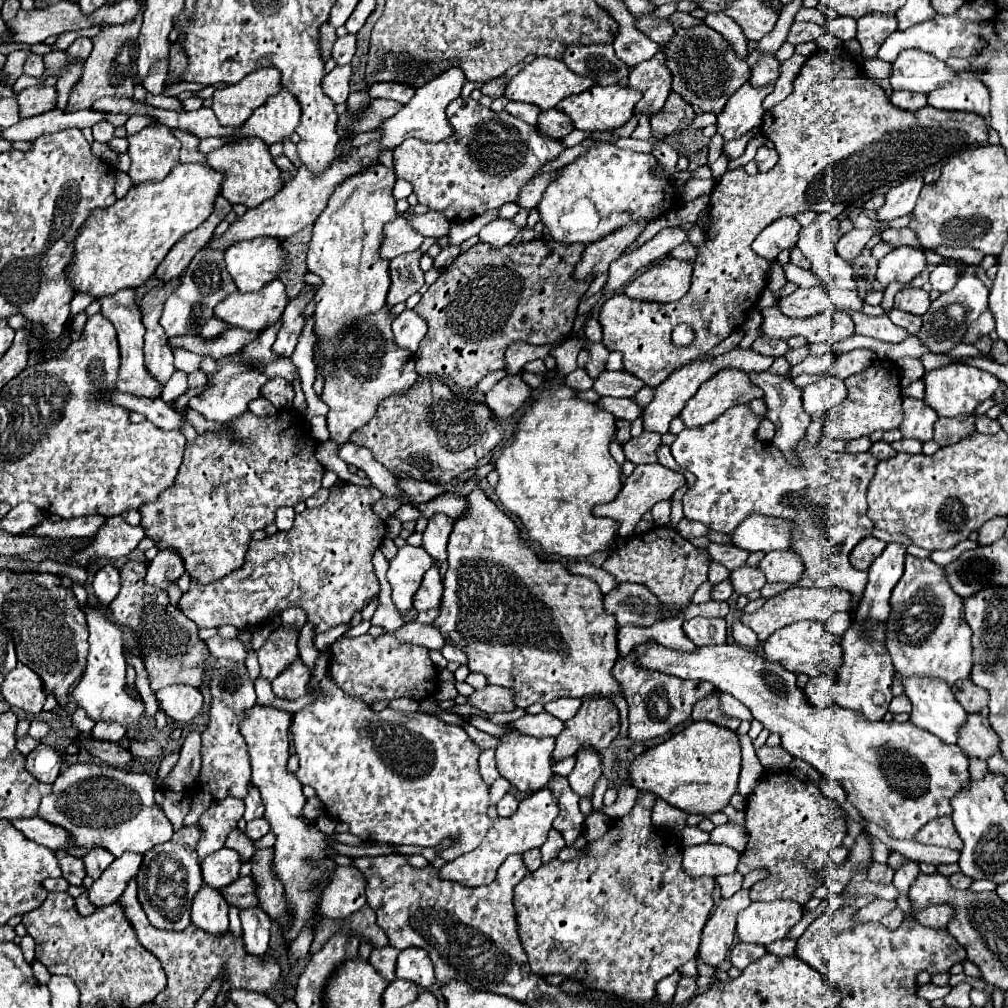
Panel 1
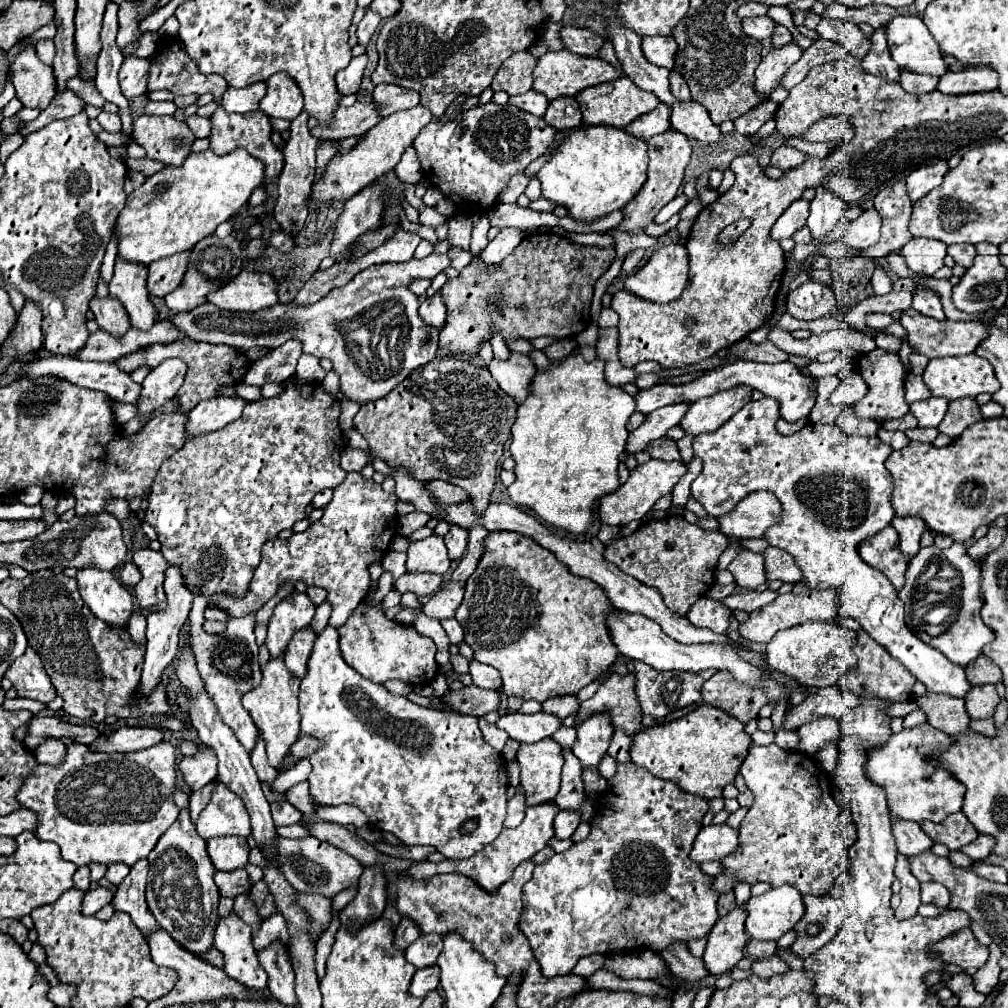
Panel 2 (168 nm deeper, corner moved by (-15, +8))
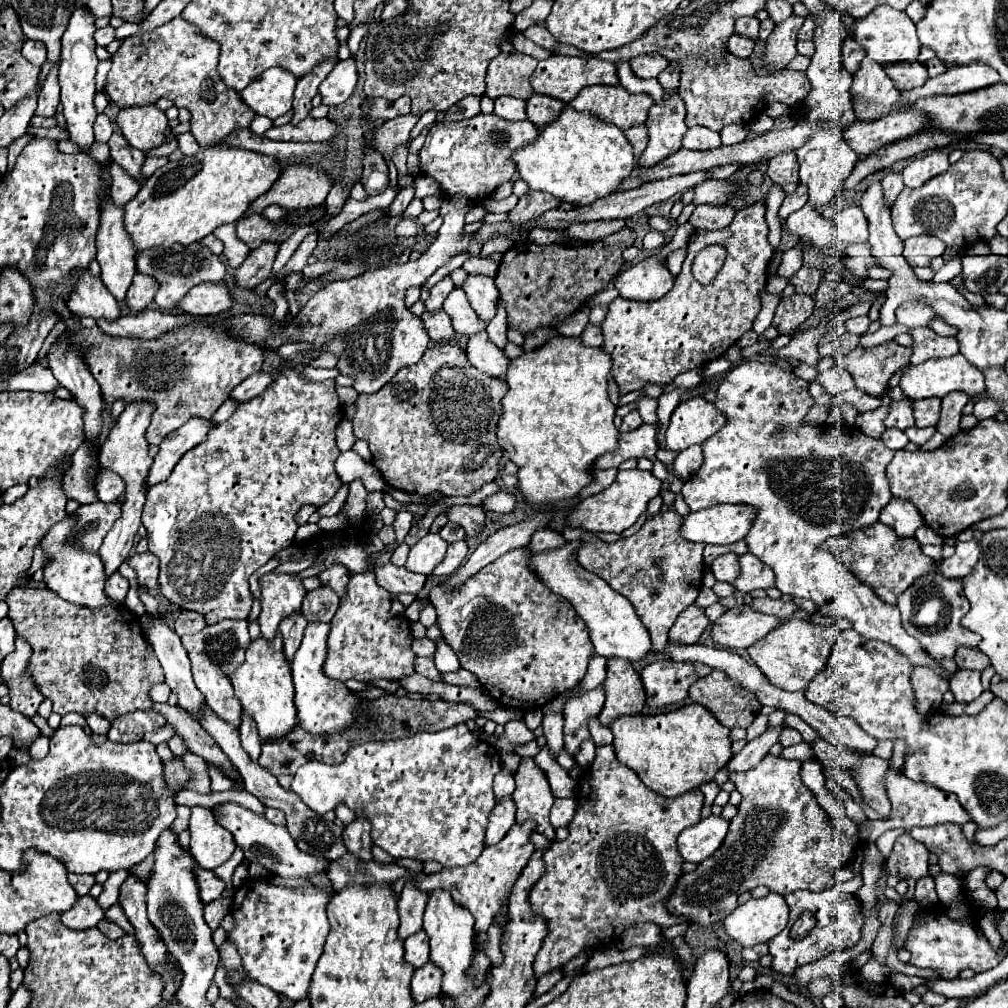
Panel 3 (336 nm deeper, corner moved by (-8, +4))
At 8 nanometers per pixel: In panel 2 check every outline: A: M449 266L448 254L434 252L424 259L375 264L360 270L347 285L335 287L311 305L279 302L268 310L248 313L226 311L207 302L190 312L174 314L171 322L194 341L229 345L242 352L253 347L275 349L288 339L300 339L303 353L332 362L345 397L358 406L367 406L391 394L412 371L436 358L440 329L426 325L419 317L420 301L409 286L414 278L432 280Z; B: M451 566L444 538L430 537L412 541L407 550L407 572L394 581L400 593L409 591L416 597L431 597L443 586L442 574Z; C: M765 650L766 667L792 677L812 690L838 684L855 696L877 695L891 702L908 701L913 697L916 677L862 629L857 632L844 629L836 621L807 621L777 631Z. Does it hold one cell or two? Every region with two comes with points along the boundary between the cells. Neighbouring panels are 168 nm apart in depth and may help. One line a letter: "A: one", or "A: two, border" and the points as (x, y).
A: one
B: two, border (407, 572), (436, 572), (441, 574)
C: two, border (857, 632), (853, 646), (853, 653), (856, 658), (855, 665), (837, 683)

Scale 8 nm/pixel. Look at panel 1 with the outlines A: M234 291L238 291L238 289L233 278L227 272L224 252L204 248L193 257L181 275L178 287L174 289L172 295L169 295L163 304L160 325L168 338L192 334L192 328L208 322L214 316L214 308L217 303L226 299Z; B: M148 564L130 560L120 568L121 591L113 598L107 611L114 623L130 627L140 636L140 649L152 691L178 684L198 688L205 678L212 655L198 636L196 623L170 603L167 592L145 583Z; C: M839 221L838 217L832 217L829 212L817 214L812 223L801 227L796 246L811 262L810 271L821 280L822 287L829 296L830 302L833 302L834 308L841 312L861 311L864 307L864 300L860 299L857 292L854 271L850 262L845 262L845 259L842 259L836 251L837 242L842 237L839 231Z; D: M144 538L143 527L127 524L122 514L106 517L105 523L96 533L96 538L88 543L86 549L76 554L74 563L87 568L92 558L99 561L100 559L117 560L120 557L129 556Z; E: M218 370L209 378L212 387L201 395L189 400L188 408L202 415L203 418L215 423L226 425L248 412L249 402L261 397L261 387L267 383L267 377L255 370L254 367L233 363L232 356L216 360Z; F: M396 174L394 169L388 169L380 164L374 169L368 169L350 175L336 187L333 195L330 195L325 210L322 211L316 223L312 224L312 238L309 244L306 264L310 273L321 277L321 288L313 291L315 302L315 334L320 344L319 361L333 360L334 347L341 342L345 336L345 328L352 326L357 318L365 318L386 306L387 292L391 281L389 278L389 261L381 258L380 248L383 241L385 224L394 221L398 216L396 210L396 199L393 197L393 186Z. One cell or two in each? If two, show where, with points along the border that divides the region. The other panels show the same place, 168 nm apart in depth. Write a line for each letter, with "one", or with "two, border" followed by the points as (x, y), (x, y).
A: one
B: one
C: one
D: one
E: one
F: one

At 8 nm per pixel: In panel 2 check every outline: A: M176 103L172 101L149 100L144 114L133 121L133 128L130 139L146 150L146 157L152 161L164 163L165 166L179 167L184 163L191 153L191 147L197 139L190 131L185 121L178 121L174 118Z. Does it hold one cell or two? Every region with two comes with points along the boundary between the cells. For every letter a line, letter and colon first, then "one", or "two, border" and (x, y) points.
A: two, border (144, 114), (159, 115), (173, 116)

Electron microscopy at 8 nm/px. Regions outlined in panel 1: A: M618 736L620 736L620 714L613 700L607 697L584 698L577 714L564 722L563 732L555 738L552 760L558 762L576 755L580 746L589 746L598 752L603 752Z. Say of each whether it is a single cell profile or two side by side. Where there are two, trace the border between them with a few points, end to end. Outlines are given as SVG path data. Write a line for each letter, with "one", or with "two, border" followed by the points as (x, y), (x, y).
A: one

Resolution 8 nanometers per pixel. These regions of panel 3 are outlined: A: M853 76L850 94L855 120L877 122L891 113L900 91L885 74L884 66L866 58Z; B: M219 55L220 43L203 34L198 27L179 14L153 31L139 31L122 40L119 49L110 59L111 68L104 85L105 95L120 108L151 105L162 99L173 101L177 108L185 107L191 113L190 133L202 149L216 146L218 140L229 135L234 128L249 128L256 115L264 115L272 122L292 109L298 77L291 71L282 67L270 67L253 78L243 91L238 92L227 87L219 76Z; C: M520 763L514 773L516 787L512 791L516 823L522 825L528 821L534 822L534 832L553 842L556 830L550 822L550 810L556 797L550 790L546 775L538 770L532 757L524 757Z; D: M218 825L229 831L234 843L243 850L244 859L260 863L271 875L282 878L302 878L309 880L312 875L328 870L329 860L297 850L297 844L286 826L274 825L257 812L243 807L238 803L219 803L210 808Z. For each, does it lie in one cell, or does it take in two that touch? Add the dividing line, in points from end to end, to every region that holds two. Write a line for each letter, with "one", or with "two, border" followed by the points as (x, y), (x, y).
A: one
B: two, border (239, 92), (240, 98), (256, 114)
C: one
D: one

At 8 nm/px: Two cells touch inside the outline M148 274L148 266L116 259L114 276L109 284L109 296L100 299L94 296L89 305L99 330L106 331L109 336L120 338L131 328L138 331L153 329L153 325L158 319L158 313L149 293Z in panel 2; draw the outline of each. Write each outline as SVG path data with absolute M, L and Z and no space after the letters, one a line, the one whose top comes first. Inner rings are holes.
M116 259L114 276L109 284L109 296L124 305L133 330L152 330L158 319L148 289L148 274L148 266Z
M113 297L92 298L89 309L94 313L95 323L99 330L106 331L109 336L123 337L131 329L130 318L124 305Z

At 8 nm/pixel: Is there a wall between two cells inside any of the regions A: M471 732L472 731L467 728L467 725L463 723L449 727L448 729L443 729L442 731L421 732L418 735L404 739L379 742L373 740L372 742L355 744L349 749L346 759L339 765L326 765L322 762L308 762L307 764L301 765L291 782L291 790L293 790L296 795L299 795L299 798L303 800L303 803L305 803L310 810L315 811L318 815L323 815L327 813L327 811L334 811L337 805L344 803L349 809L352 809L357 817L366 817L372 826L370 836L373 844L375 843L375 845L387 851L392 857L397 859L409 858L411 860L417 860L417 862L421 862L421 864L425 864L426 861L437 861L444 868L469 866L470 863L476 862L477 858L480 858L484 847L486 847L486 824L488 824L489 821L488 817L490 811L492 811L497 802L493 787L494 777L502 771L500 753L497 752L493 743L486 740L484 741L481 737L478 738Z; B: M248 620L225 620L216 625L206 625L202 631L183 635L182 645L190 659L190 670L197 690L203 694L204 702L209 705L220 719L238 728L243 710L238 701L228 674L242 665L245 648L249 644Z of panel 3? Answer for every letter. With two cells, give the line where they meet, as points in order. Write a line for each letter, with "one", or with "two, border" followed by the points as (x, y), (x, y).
A: one
B: one

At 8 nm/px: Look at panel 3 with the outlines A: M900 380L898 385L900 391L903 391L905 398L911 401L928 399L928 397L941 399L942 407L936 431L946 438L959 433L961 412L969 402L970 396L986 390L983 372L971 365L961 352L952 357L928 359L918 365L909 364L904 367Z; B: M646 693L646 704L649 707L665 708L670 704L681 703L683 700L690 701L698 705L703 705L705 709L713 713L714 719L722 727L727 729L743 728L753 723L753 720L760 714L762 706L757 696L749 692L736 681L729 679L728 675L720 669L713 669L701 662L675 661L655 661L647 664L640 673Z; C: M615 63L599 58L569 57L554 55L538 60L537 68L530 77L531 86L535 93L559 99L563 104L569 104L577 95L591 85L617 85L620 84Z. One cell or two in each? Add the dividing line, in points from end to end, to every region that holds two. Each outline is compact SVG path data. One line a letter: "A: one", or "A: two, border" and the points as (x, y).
A: two, border (970, 395), (960, 390), (952, 390), (941, 399)
B: two, border (711, 672), (698, 678), (688, 688), (687, 697), (689, 700)
C: one

